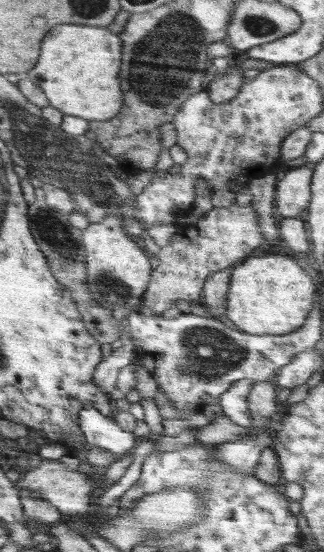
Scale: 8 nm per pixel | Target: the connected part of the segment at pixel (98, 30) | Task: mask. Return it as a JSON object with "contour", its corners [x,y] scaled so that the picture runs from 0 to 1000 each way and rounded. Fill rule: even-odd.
{"contour":[[[191,43],[142,62],[117,116],[71,138],[120,156],[151,188],[201,208],[269,219],[330,219],[370,203],[380,188],[364,145],[370,83],[367,63],[327,49]]]}

